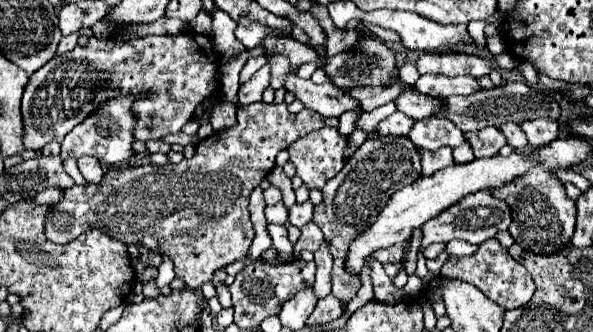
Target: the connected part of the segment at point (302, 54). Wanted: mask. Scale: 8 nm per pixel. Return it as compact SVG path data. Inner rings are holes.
M267 37L261 47L265 47L265 53L275 53L275 55L285 55L291 59L291 67L299 69L303 63L317 63L319 69L323 69L323 57L313 51L313 47L299 43L293 37Z

